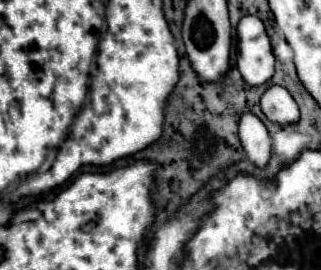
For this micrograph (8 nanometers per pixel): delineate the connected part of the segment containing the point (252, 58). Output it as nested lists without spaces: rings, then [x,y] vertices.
[[[246,16],[238,24],[238,70],[246,84],[262,86],[274,76],[274,54],[264,24],[256,16]]]

